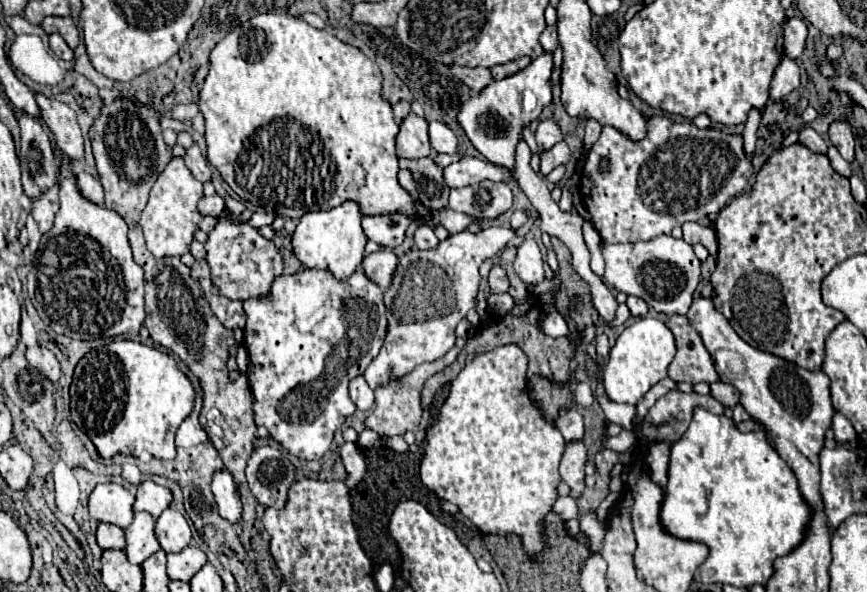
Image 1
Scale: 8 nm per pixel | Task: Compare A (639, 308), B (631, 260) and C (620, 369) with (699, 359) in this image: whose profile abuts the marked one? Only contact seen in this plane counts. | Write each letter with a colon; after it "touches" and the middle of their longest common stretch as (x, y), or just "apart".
A: apart
B: touches (675, 313)
C: touches (674, 342)

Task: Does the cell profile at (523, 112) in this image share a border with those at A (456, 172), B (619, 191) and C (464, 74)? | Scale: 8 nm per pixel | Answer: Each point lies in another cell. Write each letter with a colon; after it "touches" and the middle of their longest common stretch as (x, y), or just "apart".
A: touches (498, 165)
B: apart
C: touches (483, 88)

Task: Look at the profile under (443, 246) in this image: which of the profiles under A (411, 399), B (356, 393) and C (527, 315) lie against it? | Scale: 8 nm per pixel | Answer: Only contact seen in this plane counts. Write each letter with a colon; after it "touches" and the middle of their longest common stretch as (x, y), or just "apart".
A: touches (417, 366)
B: touches (367, 383)
C: touches (503, 250)

